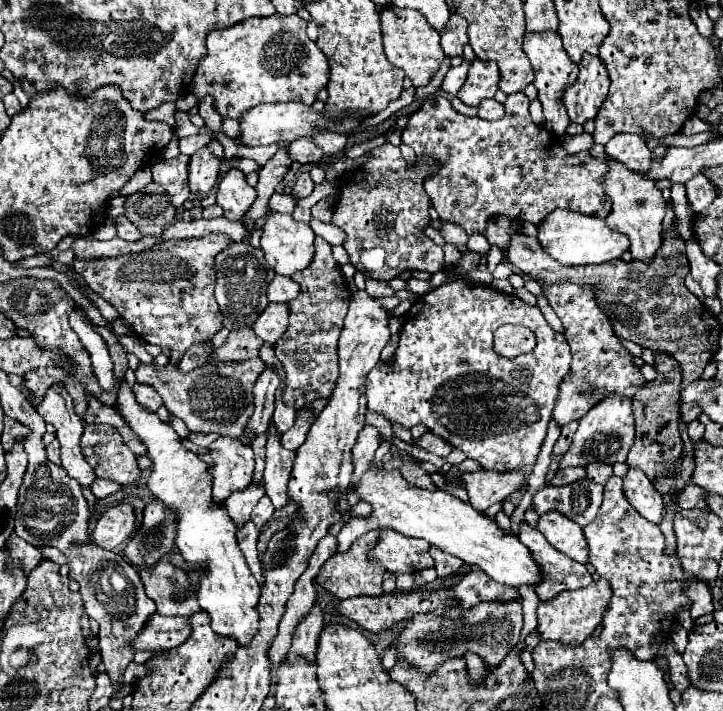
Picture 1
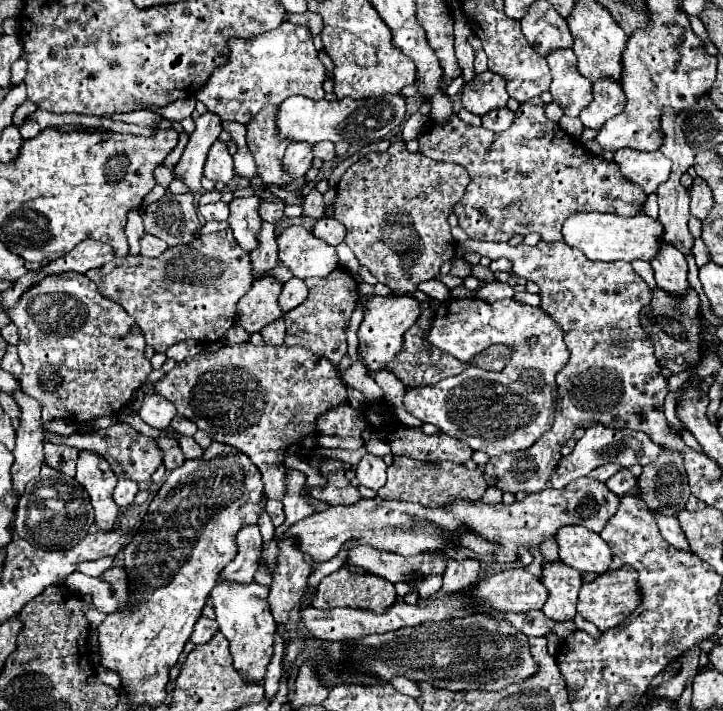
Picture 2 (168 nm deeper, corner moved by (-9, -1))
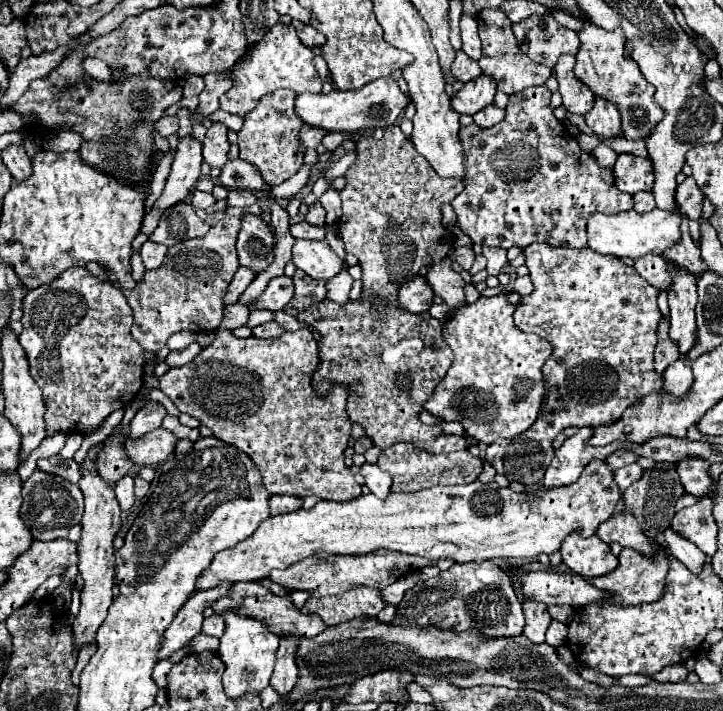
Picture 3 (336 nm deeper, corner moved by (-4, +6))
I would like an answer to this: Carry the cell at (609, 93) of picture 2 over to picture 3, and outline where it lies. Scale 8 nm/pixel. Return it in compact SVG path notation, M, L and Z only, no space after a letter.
M597 98L593 110L585 116L585 122L595 132L595 136L603 140L621 138L621 116L617 114L617 106L609 102L601 102Z

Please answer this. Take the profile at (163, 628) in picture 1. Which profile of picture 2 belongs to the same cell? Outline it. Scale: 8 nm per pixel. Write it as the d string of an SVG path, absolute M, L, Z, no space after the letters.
M200 617L200 621L198 621L196 627L194 627L194 633L192 633L192 643L194 643L194 645L206 643L206 641L210 641L210 637L214 637L216 631L218 631L218 625L216 625L214 619Z

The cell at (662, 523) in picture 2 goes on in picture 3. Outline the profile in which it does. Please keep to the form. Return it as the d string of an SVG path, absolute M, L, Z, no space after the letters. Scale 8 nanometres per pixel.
M667 530L665 532L665 542L667 542L667 548L671 550L671 554L689 568L689 572L693 574L699 574L703 570L703 564L707 562L707 556L691 542L687 542L685 538L681 538L679 534L675 534L673 530Z

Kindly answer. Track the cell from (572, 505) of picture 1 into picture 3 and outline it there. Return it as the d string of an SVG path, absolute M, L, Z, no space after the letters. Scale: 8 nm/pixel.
M593 460L593 462L589 462L589 466L585 466L585 470L583 470L579 482L575 482L573 486L565 486L565 488L557 488L557 490L545 490L545 488L541 486L541 488L537 488L535 494L531 494L531 496L527 496L527 494L517 494L517 492L513 492L511 488L499 488L495 482L483 484L483 482L475 480L475 482L465 484L465 486L433 486L433 488L429 488L429 490L419 490L417 494L389 494L389 498L385 498L385 500L381 500L381 498L377 498L377 496L373 496L373 494L365 494L363 498L357 498L357 500L351 500L351 502L329 502L329 500L321 500L321 502L317 502L317 504L315 504L313 508L309 508L309 510L301 508L301 510L291 512L291 514L271 516L271 518L267 518L265 522L261 522L261 526L257 528L257 532L251 534L247 540L239 542L239 544L233 546L233 548L227 548L227 550L217 552L215 558L211 560L211 564L209 564L209 566L205 568L205 572L201 574L201 578L197 578L195 590L211 590L211 588L219 586L221 582L249 582L249 580L261 580L265 574L269 574L269 570L275 570L275 568L277 568L277 570L287 570L287 568L293 566L295 562L299 562L299 560L303 560L303 558L309 558L309 556L317 556L317 558L329 558L329 556L337 556L337 554L343 554L343 556L345 556L345 554L347 554L347 556L363 556L363 554L375 552L375 550L379 550L379 548L387 548L387 550L401 552L401 554L417 554L417 556L425 556L425 558L431 558L431 560L437 560L437 558L451 558L451 560L455 560L455 562L459 562L459 564L463 564L463 562L497 560L497 558L501 558L501 560L503 560L503 558L513 558L513 560L515 560L515 558L527 558L527 560L531 560L531 558L535 558L535 556L539 556L539 554L553 554L553 552L557 552L557 550L561 548L561 542L563 542L569 534L573 534L573 532L579 532L581 538L593 536L595 530L597 530L597 526L599 526L601 522L605 522L605 520L613 514L613 510L615 510L619 498L621 498L621 490L619 490L619 486L617 486L615 480L613 480L613 470L607 466L607 462L603 462L603 460Z

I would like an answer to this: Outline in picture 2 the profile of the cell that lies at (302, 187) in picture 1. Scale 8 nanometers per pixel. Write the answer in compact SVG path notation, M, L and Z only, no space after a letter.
M314 187L310 189L310 193L304 197L304 203L302 203L302 211L304 215L312 217L312 219L320 219L324 215L324 201L322 201L322 193Z

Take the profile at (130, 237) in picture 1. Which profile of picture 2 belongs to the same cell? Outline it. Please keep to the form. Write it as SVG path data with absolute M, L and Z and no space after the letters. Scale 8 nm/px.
M146 233L146 235L140 239L140 247L142 247L140 253L142 253L144 257L158 257L168 245L166 245L162 239Z

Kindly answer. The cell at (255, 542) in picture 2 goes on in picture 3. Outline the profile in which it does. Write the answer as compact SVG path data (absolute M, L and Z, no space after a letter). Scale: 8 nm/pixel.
M227 582L209 592L195 592L193 598L185 602L185 606L177 612L177 616L173 618L173 622L163 634L163 642L157 652L157 662L171 658L177 650L187 646L201 632L203 610L209 606L209 602L213 602L213 598L219 598L219 594L225 594L225 590L229 590Z

